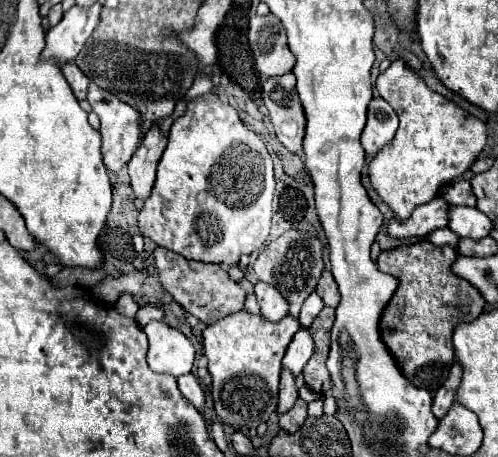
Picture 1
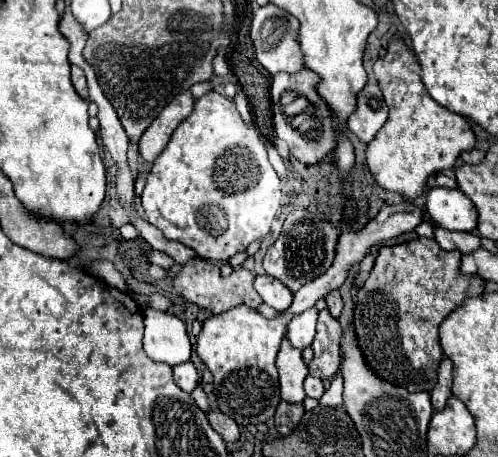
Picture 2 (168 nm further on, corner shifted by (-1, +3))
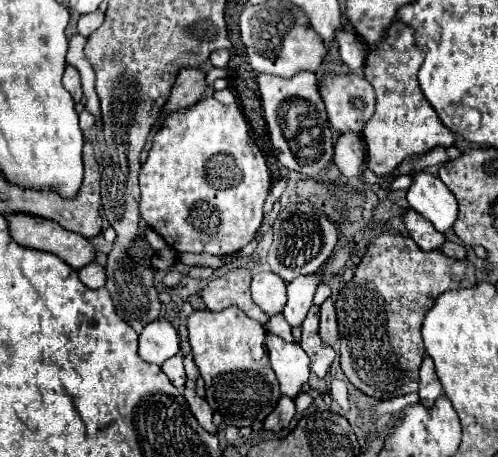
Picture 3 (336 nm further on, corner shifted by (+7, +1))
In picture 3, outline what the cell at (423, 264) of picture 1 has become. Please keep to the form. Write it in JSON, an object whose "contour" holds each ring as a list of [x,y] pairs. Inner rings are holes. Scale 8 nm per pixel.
{"contour":[[[380,235],[374,239],[364,259],[360,261],[354,277],[340,289],[340,297],[336,301],[338,329],[340,329],[340,365],[348,381],[360,389],[362,393],[374,399],[388,399],[418,391],[418,369],[424,359],[424,343],[420,335],[422,321],[426,313],[432,309],[436,299],[448,289],[474,287],[474,265],[464,259],[456,261],[446,257],[442,251],[422,251],[410,237],[402,235]]]}

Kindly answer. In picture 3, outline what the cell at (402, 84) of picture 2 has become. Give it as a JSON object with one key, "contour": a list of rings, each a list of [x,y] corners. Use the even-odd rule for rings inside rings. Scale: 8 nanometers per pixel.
{"contour":[[[394,21],[390,25],[390,31],[386,31],[384,39],[366,59],[368,71],[364,69],[364,75],[376,91],[376,113],[362,131],[368,149],[366,167],[380,177],[392,175],[406,157],[424,155],[434,147],[452,147],[456,135],[448,131],[448,127],[444,127],[434,107],[430,107],[418,87],[416,73],[424,57],[420,55],[420,51],[416,51],[414,31],[408,29],[408,25]]]}

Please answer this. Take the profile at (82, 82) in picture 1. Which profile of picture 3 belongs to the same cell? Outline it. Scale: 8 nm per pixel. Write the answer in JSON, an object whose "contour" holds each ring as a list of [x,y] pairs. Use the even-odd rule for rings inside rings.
{"contour":[[[66,65],[66,71],[64,71],[64,87],[66,91],[74,97],[74,101],[80,101],[82,99],[82,87],[80,87],[80,75],[78,71],[72,67],[72,65]]]}

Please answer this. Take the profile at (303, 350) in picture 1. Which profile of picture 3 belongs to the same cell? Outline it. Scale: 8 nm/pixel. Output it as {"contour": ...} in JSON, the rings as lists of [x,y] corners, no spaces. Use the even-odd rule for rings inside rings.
{"contour":[[[308,275],[304,279],[294,279],[288,283],[288,303],[284,305],[282,315],[290,323],[290,327],[302,327],[302,321],[312,307],[314,291],[320,285],[318,275]]]}

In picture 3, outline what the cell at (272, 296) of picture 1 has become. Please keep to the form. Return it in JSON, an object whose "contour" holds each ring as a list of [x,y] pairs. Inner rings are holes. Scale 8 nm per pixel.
{"contour":[[[258,273],[252,277],[252,297],[262,311],[276,315],[286,303],[286,283],[276,273]]]}

